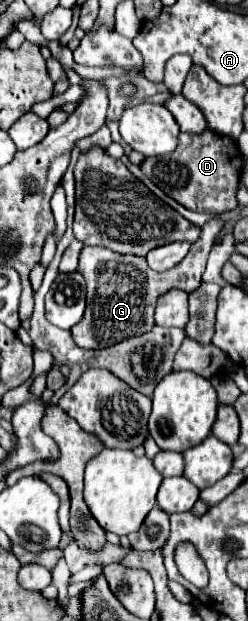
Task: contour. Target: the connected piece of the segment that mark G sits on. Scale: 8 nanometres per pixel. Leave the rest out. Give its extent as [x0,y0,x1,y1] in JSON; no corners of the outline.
[71,217,223,349]

